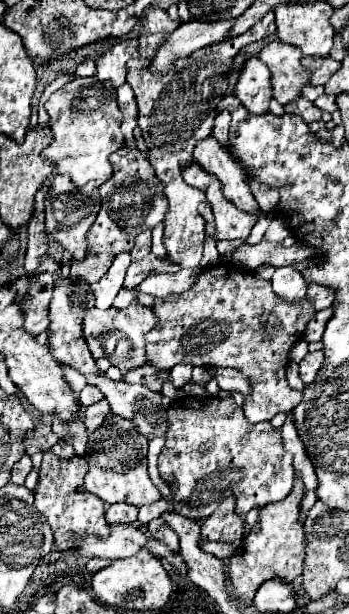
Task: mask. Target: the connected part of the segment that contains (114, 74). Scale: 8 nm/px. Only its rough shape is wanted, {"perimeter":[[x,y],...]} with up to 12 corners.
{"perimeter":[[124,39],[96,59],[96,77],[126,83],[126,61],[138,57],[138,39]]}

